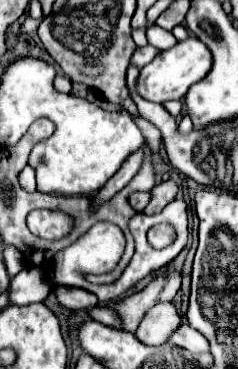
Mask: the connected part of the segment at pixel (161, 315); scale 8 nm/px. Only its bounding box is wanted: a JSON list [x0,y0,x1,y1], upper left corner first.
[136,302,180,346]

